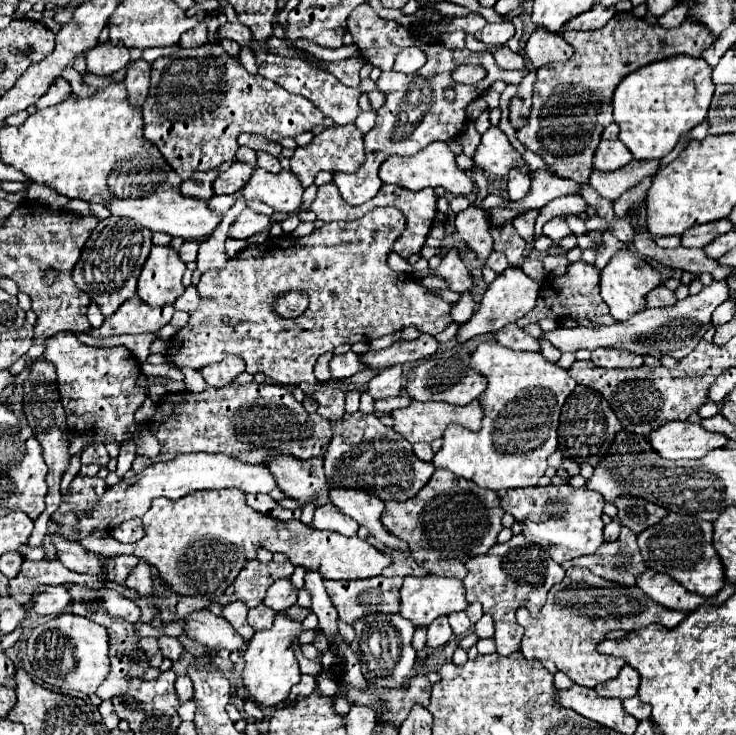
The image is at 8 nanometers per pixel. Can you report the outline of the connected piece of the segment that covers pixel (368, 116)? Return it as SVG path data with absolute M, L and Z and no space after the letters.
M368 111L368 113L360 113L358 119L356 119L356 127L362 131L362 133L368 133L372 129L376 121L376 111Z

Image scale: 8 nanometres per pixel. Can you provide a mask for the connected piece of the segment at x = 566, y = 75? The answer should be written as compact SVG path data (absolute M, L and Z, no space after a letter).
M616 13L602 29L564 31L562 37L574 47L574 55L566 63L544 65L536 71L538 81L534 83L534 103L530 109L528 125L522 127L516 133L516 137L526 149L538 153L544 159L544 163L556 171L556 175L564 179L572 179L576 183L588 183L588 177L592 173L592 157L600 143L600 135L604 127L612 123L612 93L618 87L618 83L634 69L640 69L648 63L672 55L684 53L690 57L700 57L702 51L714 43L712 33L708 33L708 29L702 29L702 25L696 25L696 21L692 19L686 19L676 29L664 29L658 23L652 25L646 19L640 19L632 13Z

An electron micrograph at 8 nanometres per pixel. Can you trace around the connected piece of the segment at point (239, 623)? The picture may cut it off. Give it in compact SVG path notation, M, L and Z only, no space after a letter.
M234 601L234 603L228 603L228 605L222 605L222 617L226 621L230 621L230 625L248 641L248 639L252 639L254 629L248 625L246 615L248 615L248 607L242 601Z

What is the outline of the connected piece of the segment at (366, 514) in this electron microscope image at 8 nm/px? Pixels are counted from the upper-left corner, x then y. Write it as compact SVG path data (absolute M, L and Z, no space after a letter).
M332 487L330 499L342 513L350 515L360 525L364 525L378 541L382 541L390 549L400 549L400 551L408 553L408 545L404 541L392 537L380 523L380 515L384 511L384 501L380 501L378 497L372 497L370 493L364 493L360 489L344 489L344 487Z

